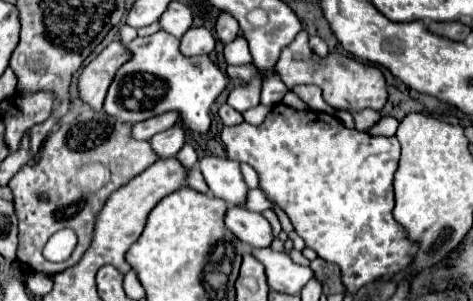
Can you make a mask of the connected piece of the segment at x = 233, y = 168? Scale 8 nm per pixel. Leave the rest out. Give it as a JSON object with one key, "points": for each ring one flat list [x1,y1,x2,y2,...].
{"points":[[206,154,198,168,214,196,226,200,228,204,246,204,248,186,244,184,240,164,236,160]]}

